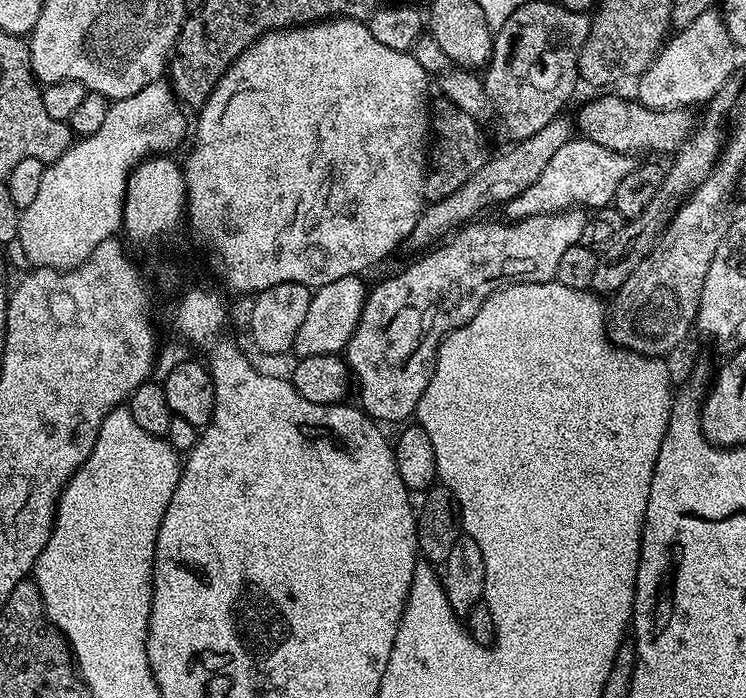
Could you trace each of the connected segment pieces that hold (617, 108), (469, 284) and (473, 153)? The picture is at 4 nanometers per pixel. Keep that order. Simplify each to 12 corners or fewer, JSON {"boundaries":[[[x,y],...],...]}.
{"boundaries":[[[604,96],[580,116],[606,150],[675,154],[694,131],[686,108],[659,112]],[[583,208],[472,222],[365,295],[359,407],[415,417],[441,342],[550,284]],[[430,104],[424,199],[454,194],[490,159],[477,117]]]}

